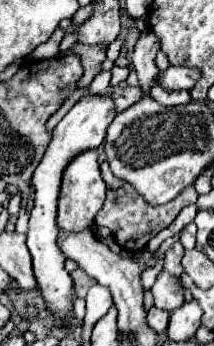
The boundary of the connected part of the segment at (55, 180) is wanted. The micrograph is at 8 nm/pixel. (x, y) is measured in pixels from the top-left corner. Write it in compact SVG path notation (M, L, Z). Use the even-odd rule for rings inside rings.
M85 94L69 112L67 116L57 124L57 128L51 134L49 148L45 150L45 156L41 164L37 166L33 174L33 210L29 218L29 230L27 230L27 248L33 256L33 272L37 280L37 288L45 300L47 310L51 312L55 322L65 322L73 318L73 302L75 302L75 290L73 290L73 280L69 272L65 270L65 256L61 248L57 248L57 236L59 236L59 226L57 226L57 200L59 200L59 190L61 190L61 178L65 168L71 164L75 156L87 150L97 150L103 144L107 126L111 124L115 116L113 100L109 96L91 96Z

